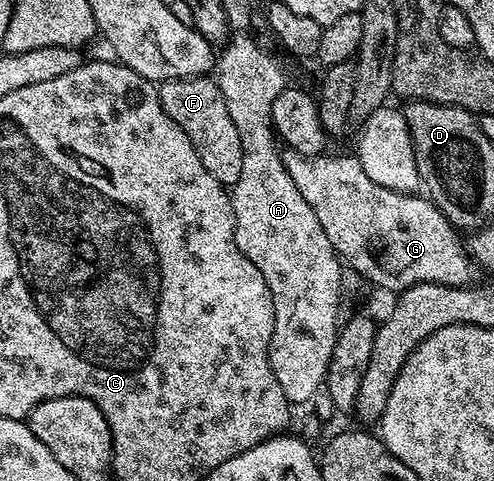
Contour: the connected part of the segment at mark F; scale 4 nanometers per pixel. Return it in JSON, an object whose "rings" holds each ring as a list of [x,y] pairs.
{"rings":[[[192,77],[189,79],[173,79],[159,87],[159,104],[185,129],[189,141],[193,141],[193,149],[201,157],[205,169],[217,177],[224,185],[234,185],[237,177],[241,177],[241,137],[237,133],[237,125],[233,125],[233,117],[229,117],[229,109],[225,105],[225,97],[221,97],[218,82],[211,77]]]}

